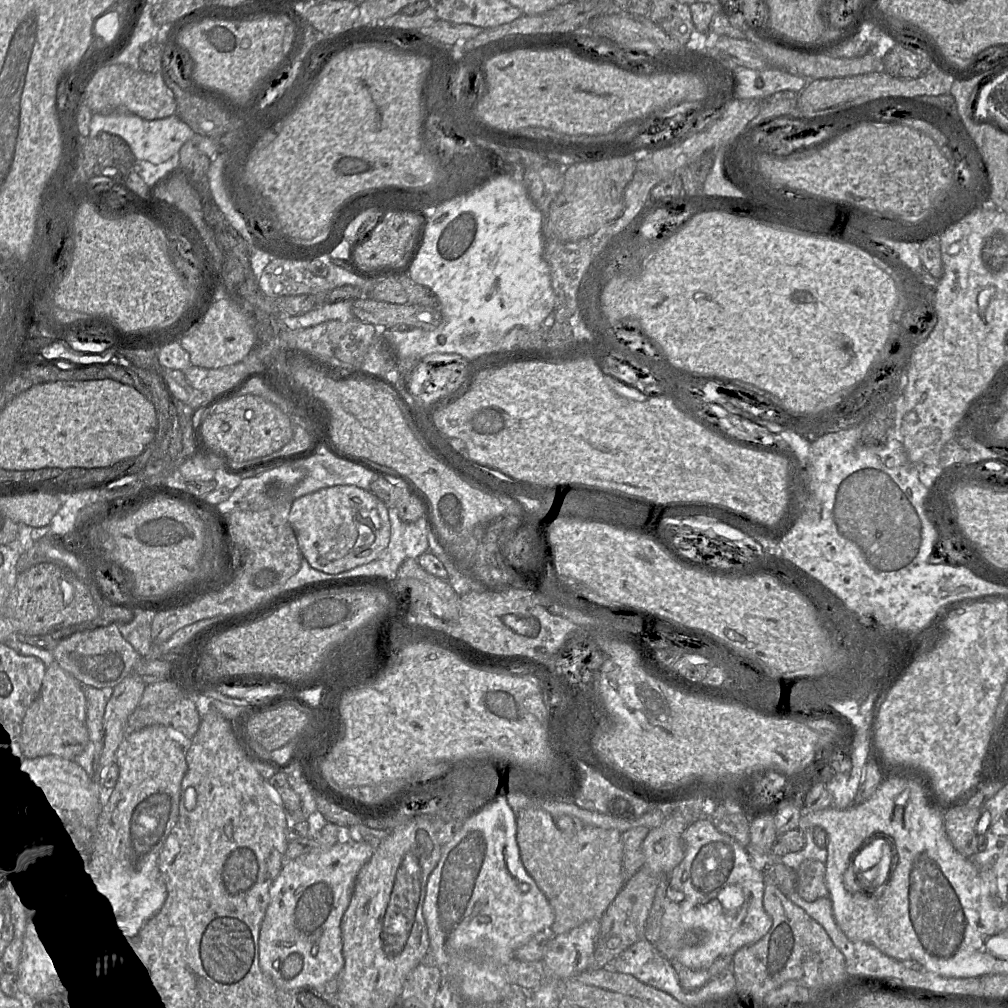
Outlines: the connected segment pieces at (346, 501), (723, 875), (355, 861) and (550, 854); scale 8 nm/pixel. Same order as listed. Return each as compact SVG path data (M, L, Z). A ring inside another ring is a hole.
M354 485L322 488L295 498L289 521L300 551L316 570L338 574L370 563L386 549L390 541L390 520L386 504L369 490Z
M699 819L683 832L684 858L669 874L664 900L660 937L655 948L668 960L677 960L689 969L707 971L711 979L732 970L734 954L744 946L763 938L772 927L772 919L763 906L765 877L751 864L746 849L721 833L711 819Z
M350 840L346 843L337 843L329 848L325 849L313 849L309 852L303 853L294 859L288 859L282 867L279 875L272 882L269 889L270 901L267 907L264 919L261 924L259 934L259 963L262 971L267 975L277 988L282 990L292 989L310 989L317 992L321 996L336 996L338 988L338 977L344 967L344 958L342 954L342 934L341 934L341 922L343 915L349 906L351 896L354 889L355 879L361 870L361 868L370 860L374 853L374 847L366 842L357 842ZM298 954L303 960L303 968L301 972L292 979L285 979L281 973L281 966L284 960L292 955Z
M532 806L522 810L517 817L516 839L524 867L553 908L552 935L566 933L589 920L601 919L627 882L622 866L622 833L618 830L584 825L575 817L562 818L557 824L549 812L540 806ZM568 826L570 831L566 831Z

